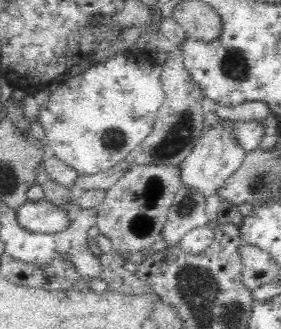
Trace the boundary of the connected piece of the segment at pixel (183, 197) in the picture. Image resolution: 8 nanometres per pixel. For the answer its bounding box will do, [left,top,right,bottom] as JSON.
[163,184,208,246]

